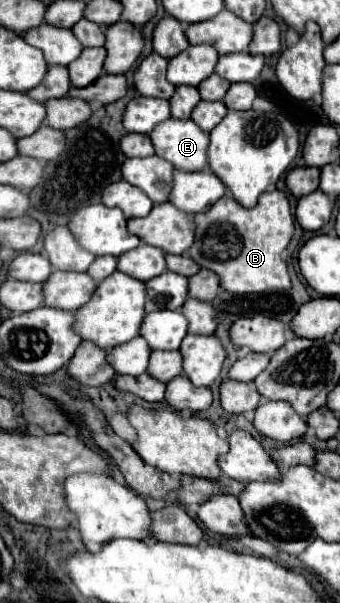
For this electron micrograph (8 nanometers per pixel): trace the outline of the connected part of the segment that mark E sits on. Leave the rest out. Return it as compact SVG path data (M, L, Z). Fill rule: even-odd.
M168 118L150 134L156 154L176 170L200 172L208 166L208 134L192 120Z

